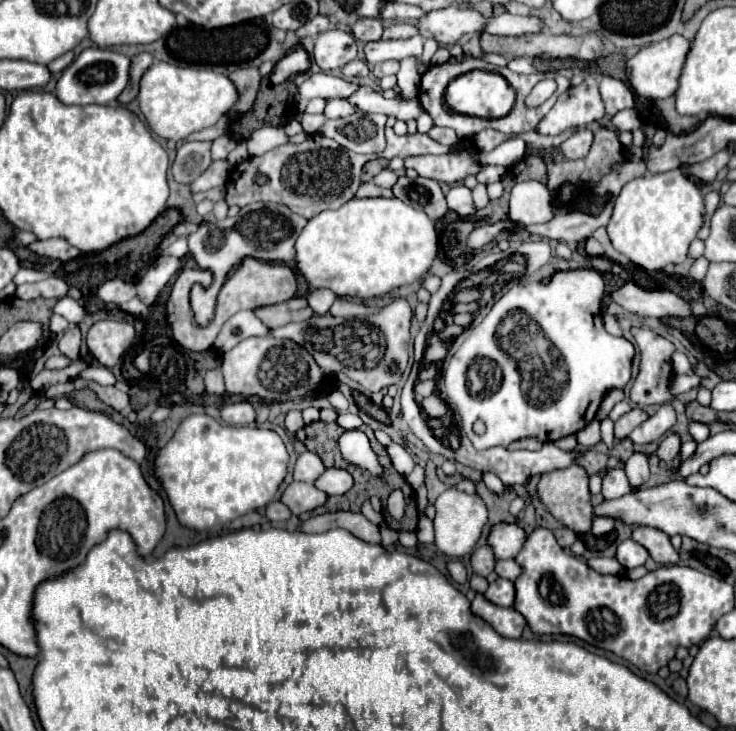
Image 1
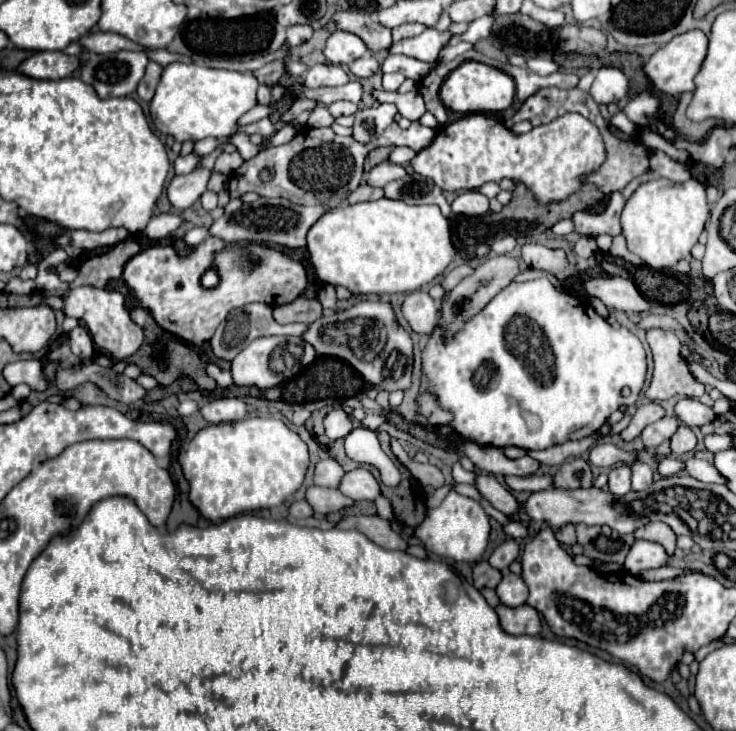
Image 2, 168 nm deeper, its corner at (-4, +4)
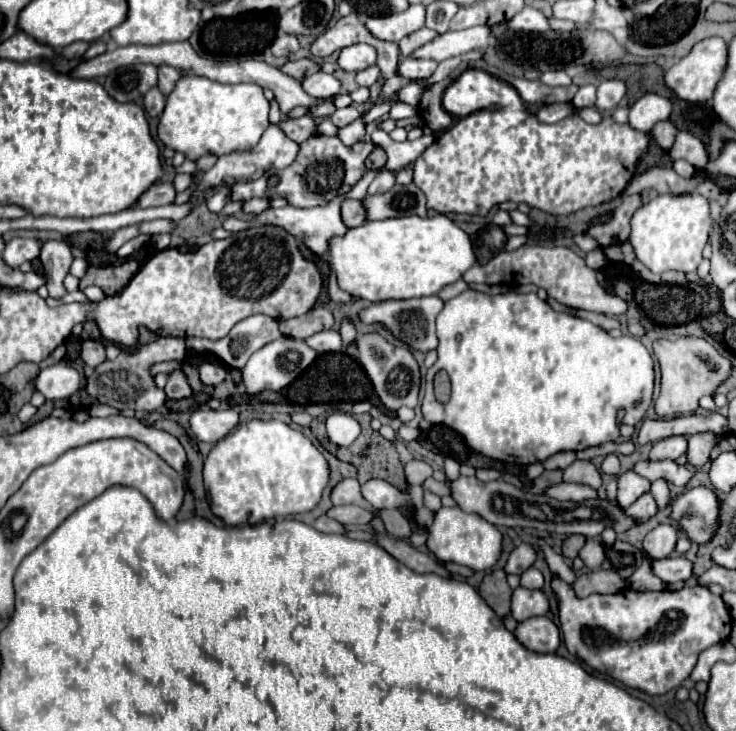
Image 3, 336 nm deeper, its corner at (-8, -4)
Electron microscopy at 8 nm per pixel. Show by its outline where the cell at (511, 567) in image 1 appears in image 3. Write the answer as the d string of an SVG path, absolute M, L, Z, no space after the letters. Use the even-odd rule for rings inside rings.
M529 568L521 574L521 586L535 590L535 588L543 588L543 574L537 568Z

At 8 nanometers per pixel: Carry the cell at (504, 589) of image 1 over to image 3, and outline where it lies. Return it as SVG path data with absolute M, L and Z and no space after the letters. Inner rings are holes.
M515 588L513 590L513 600L511 600L511 616L517 622L535 618L535 616L545 616L549 612L551 604L549 598L541 590L527 590L527 588Z

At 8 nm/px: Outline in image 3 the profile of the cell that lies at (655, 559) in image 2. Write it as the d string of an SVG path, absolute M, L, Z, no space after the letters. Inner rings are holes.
M673 556L653 562L653 574L659 576L665 584L687 582L693 576L693 562L685 556Z

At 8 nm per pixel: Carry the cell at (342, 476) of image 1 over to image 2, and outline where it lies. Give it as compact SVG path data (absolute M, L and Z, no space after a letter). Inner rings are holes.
M365 468L345 472L339 484L339 492L353 500L375 500L379 496L379 484Z

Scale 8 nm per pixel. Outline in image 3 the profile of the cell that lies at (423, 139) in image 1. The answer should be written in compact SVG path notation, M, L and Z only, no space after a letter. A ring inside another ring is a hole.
M315 134L309 140L301 144L301 152L297 160L285 168L285 170L269 170L255 182L237 182L231 186L231 200L251 200L261 196L283 196L289 200L289 204L297 208L311 208L311 206L323 206L329 200L333 200L339 194L345 194L355 186L361 176L365 174L365 158L371 154L375 144L359 142L351 148L347 148L337 136L321 136Z

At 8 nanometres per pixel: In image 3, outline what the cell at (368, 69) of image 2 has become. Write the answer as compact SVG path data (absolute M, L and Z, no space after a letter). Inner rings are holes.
M371 66L371 68L367 68L367 70L357 72L357 84L359 84L359 86L371 88L377 80L379 80L379 68L377 68L377 66Z

